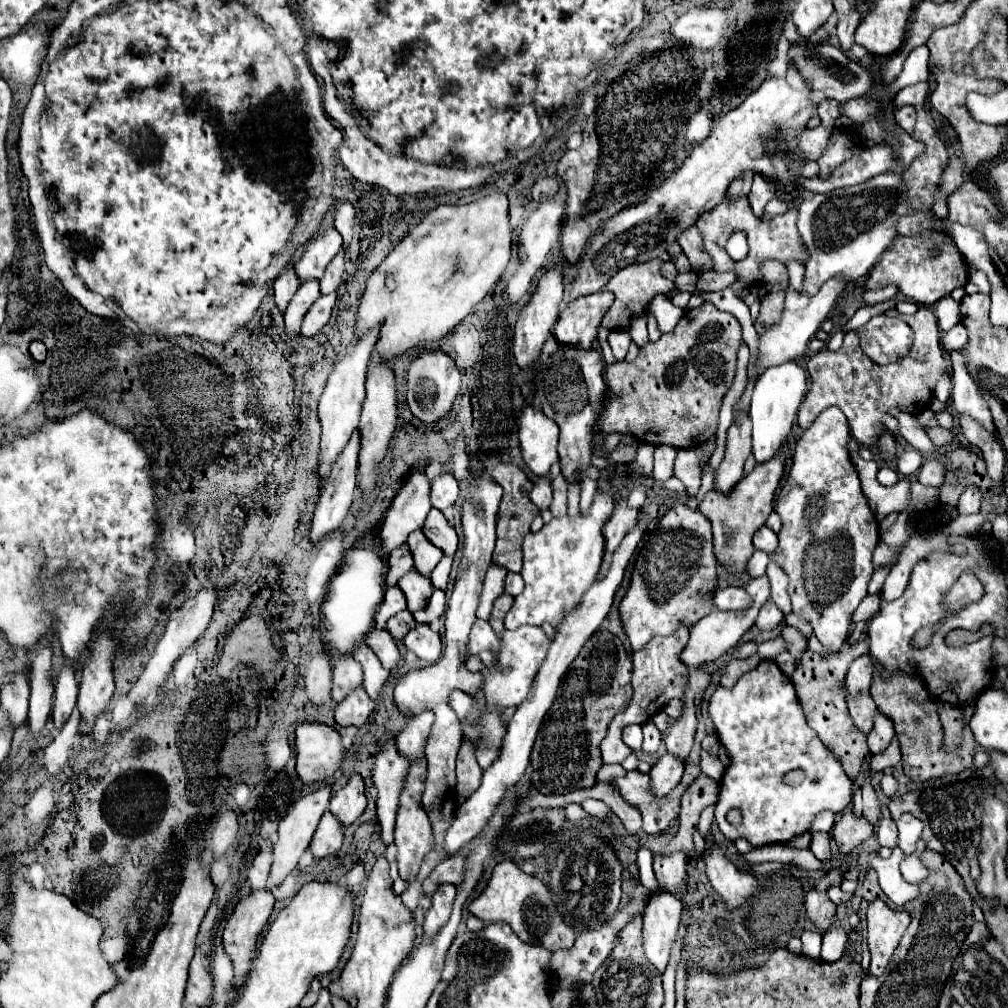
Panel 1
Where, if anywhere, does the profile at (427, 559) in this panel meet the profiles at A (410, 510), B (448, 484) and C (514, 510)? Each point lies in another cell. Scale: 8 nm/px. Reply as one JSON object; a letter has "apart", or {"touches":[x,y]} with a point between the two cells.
{"A":{"touches":[410,533]},"B":"apart","C":"apart"}

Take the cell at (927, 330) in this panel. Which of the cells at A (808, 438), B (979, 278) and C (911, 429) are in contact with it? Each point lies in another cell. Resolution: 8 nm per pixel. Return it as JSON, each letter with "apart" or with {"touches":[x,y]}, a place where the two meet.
{"A":{"touches":[842,413]},"B":"apart","C":{"touches":[905,412]}}

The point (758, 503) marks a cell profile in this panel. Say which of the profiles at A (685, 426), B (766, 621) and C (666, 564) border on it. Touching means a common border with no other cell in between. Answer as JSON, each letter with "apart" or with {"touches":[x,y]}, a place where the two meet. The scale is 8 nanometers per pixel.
{"A":"apart","B":"apart","C":{"touches":[711,532]}}

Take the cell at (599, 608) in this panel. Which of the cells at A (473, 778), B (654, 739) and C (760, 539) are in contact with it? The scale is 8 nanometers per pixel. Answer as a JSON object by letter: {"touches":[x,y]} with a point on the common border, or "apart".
{"A":{"touches":[477,789]},"B":"apart","C":"apart"}

